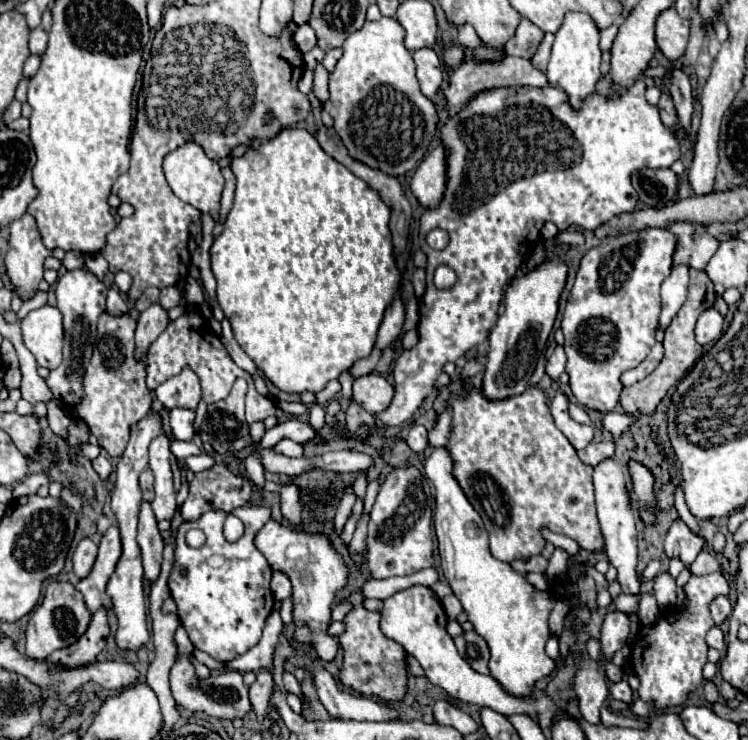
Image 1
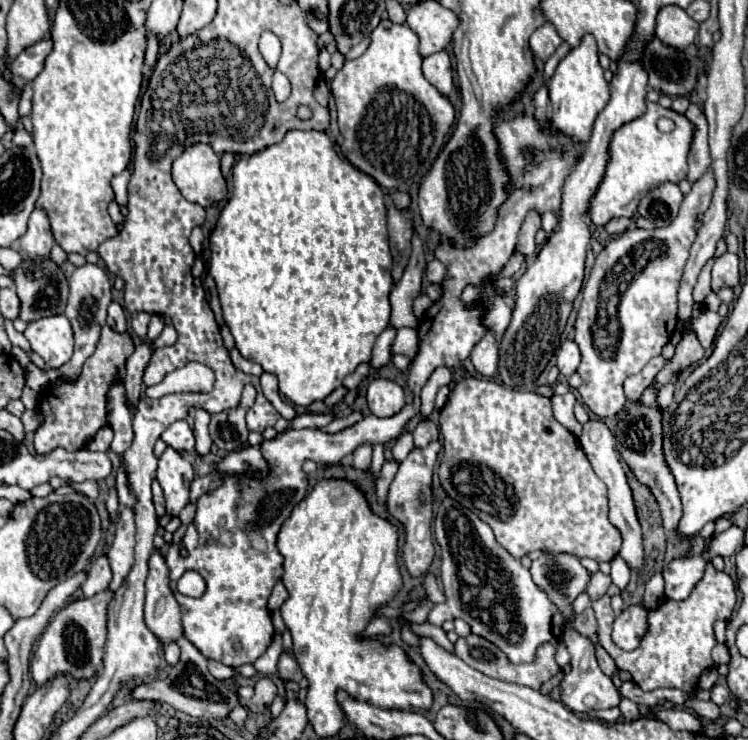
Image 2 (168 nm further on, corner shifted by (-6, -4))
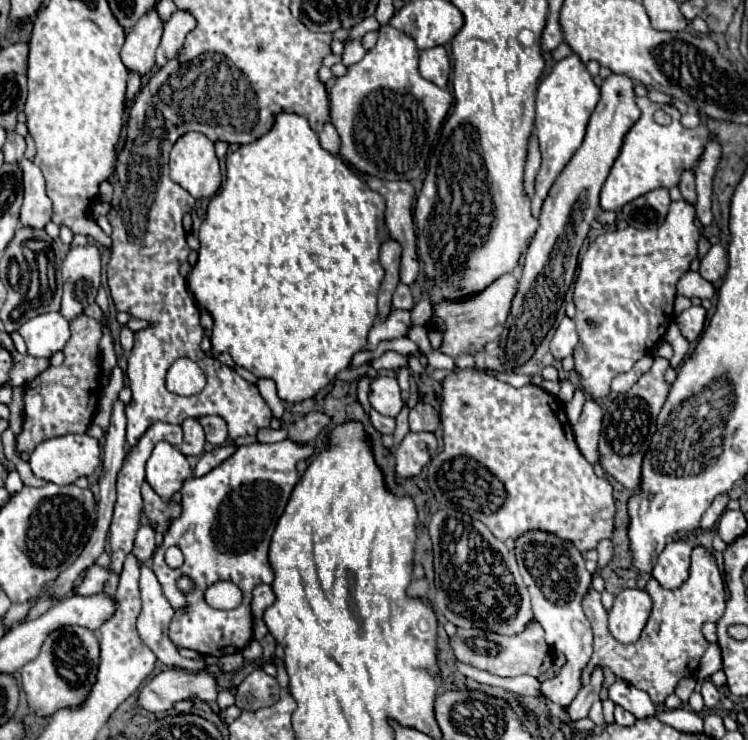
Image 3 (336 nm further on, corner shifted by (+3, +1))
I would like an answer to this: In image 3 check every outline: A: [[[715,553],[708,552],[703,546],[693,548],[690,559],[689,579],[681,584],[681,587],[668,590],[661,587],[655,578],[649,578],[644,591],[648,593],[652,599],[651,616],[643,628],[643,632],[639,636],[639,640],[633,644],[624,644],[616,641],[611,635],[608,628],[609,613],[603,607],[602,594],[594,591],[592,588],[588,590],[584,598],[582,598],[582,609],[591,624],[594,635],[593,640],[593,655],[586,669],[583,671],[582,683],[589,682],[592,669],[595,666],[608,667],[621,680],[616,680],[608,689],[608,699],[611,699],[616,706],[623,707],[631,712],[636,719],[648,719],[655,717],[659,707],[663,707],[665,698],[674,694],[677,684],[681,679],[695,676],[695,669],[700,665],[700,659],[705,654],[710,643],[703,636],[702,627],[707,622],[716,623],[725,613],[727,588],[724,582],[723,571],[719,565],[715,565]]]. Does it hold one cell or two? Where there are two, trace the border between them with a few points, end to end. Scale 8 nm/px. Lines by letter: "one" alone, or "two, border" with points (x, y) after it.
A: two, border (621, 680), (643, 690), (658, 707)

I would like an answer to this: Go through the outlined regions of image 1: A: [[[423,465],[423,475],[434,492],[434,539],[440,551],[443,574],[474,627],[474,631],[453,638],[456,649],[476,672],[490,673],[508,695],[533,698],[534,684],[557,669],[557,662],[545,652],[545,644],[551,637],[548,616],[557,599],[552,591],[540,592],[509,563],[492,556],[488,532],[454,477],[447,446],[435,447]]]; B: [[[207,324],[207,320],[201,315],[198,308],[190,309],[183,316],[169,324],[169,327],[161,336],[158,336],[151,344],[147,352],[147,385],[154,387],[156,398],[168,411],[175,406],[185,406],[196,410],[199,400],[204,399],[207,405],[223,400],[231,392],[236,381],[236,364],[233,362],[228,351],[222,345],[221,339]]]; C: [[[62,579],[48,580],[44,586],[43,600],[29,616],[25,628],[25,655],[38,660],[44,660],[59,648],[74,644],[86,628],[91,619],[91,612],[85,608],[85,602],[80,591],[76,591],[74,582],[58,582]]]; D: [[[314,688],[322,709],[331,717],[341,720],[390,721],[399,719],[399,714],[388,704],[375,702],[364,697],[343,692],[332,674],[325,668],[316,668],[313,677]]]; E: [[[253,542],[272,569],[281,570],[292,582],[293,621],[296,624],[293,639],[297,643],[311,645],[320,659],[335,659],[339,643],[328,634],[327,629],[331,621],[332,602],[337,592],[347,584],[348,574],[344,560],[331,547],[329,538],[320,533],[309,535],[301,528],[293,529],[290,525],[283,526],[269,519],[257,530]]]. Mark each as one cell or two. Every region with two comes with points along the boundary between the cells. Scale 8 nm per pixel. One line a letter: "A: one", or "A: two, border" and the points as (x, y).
A: two, border (474, 631), (487, 644), (489, 652), (487, 667), (489, 672)
B: two, border (153, 386), (177, 373), (187, 364), (199, 380), (201, 398)
C: one
D: one
E: one

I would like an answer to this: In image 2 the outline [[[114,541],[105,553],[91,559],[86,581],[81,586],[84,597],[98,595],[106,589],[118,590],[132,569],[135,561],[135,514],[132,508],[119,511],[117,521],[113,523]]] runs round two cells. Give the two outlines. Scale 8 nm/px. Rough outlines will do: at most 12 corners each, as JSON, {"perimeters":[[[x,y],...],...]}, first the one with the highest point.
{"perimeters":[[[121,509],[114,541],[105,554],[113,575],[109,589],[125,583],[135,561],[133,509]],[[100,553],[91,559],[84,597],[109,589],[112,570],[108,557]]]}

